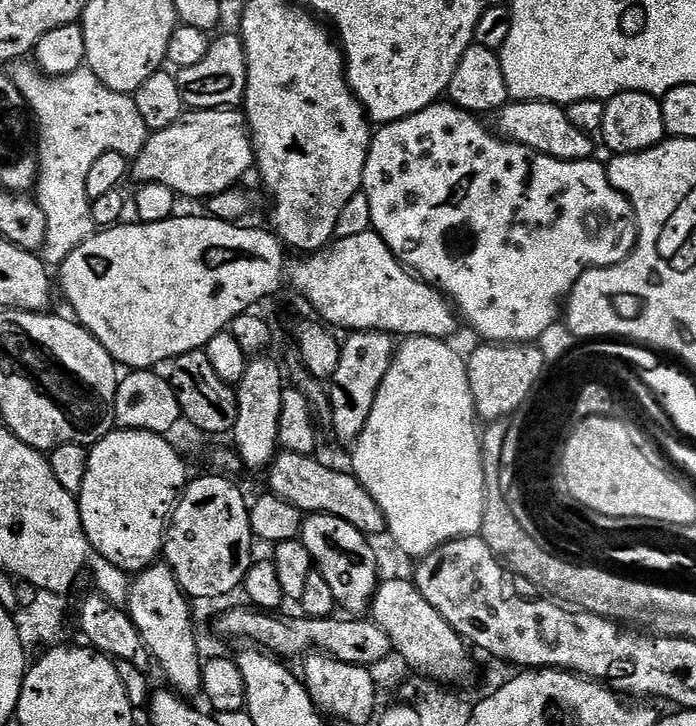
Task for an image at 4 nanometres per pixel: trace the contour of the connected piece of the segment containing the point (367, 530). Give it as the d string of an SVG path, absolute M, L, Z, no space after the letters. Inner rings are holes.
M281 451L267 469L268 488L271 495L282 498L282 502L290 502L305 514L317 512L330 514L334 518L342 518L342 522L350 522L369 538L384 536L388 523L374 498L360 485L359 480L351 471L339 472L328 464L323 464L316 456L303 456Z

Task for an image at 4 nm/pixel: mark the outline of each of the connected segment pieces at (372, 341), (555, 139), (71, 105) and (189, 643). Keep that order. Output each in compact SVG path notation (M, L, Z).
M354 332L341 343L338 370L334 370L330 387L326 392L326 408L332 411L332 432L347 446L368 431L370 410L374 410L374 398L386 378L396 355L397 341L386 332Z
M545 100L509 102L500 109L495 120L495 131L505 140L512 140L515 144L526 146L530 150L541 152L555 160L574 162L575 160L593 159L593 137L588 136L582 130L577 130L570 122L570 118L566 118L564 108L559 104L551 104Z
M16 62L11 65L10 75L14 86L27 102L29 113L34 117L38 129L40 170L36 174L34 196L42 214L46 214L46 242L42 249L42 259L49 269L56 270L90 235L92 201L86 194L86 178L90 175L94 162L98 162L102 154L111 152L129 158L136 157L146 146L150 133L146 122L142 122L142 114L138 114L135 99L127 92L110 90L87 67L65 76L45 76L35 63Z
M156 562L152 567L135 573L132 589L128 592L126 611L134 622L138 634L142 638L148 655L164 671L171 687L179 695L192 698L201 691L200 669L202 655L196 645L196 628L192 625L192 608L189 597L184 595L176 576L167 563Z

